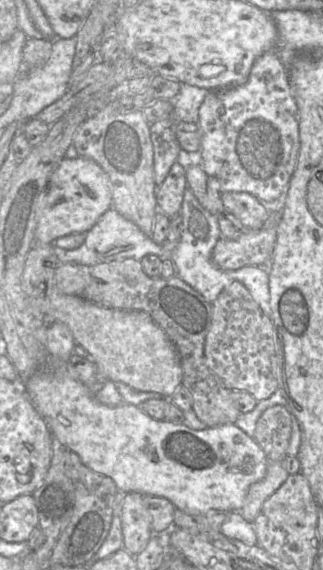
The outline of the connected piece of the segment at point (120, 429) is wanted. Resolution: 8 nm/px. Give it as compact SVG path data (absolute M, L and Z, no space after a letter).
M48 321L45 325L44 362L24 385L25 394L45 420L52 436L75 452L84 465L110 477L116 487L126 493L167 498L177 509L190 515L239 512L250 486L266 475L268 459L259 444L234 423L194 430L184 424L155 420L139 406L100 403L83 383L69 373L68 361L74 354L75 345L73 335L65 324Z

